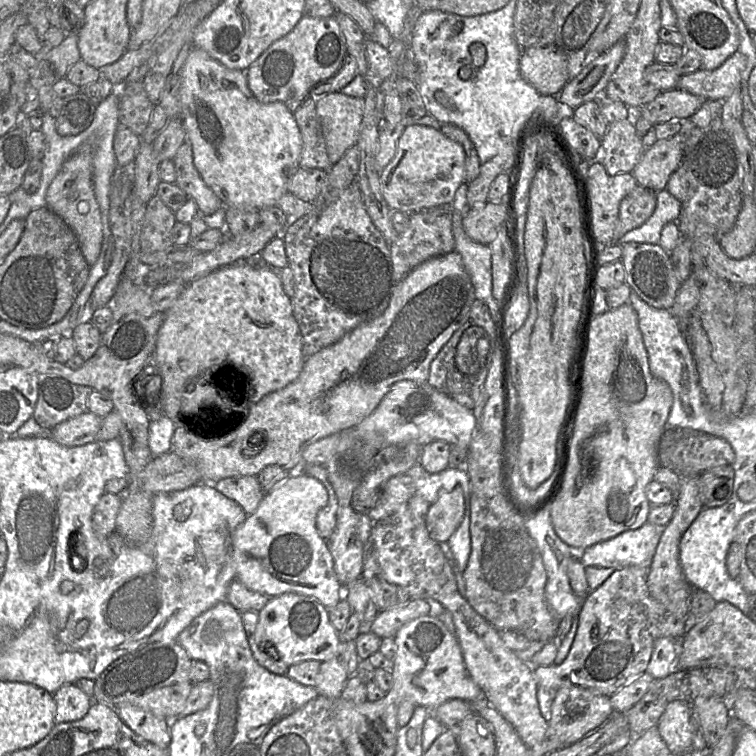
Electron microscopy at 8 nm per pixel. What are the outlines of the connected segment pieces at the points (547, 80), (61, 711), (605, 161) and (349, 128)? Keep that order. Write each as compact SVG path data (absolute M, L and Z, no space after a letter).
M554 44L522 49L522 77L541 95L558 96L569 81L566 59Z
M74 683L61 686L53 697L56 703L55 723L80 720L92 705L92 698Z
M628 118L608 124L605 135L600 139L597 160L610 175L631 173L645 150L633 118Z
M340 91L333 92L316 100L316 110L332 166L357 143L363 117L364 98L347 96Z

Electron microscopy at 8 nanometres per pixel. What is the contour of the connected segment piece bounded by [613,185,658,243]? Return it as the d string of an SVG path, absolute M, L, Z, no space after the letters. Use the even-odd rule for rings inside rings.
M637 185L620 203L619 215L613 235L617 243L627 232L643 225L654 213L656 192Z

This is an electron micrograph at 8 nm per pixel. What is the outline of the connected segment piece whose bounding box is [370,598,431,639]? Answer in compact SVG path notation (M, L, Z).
M410 598L399 606L380 611L371 625L370 632L382 639L394 638L405 624L421 616L429 615L430 609L424 599Z

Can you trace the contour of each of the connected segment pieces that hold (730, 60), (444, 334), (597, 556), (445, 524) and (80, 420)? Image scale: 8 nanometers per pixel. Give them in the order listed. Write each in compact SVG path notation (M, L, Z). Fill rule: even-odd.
M737 50L714 70L699 69L681 76L676 88L706 100L725 100L740 89L745 67L746 58Z
M457 251L427 260L396 284L389 306L382 315L356 327L339 341L306 358L294 382L263 397L251 407L248 416L240 423L228 421L218 425L218 428L235 427L229 433L202 436L177 427L172 437L171 451L192 462L201 475L202 483L212 485L225 478L257 477L269 466L295 472L303 463L301 456L306 447L359 424L377 408L394 384L406 380L427 383L431 362L454 332L465 323L475 299L471 278ZM258 439L263 442L263 447L256 454L247 453L246 457L246 446L252 441L257 443Z
M646 522L635 530L586 548L579 560L585 568L612 568L614 571L628 566L650 568L662 529Z
M461 490L441 494L429 506L425 525L436 542L447 542L457 530L464 516L464 497Z
M86 411L59 423L48 433L54 441L63 446L82 446L96 441L101 422L101 417Z

